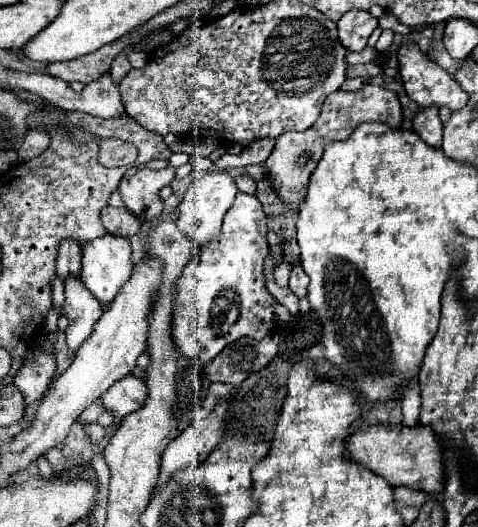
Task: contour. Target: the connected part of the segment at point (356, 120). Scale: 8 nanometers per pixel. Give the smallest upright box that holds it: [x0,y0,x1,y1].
[263,83,403,209]

